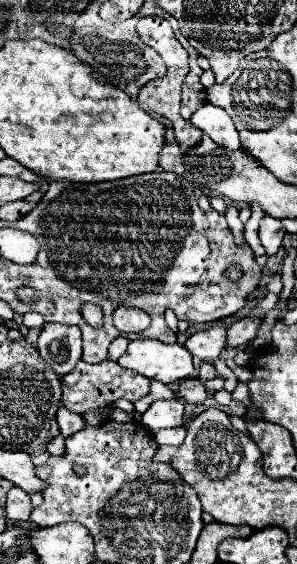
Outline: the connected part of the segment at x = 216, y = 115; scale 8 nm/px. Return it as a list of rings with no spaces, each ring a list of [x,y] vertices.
[[[211,103],[201,105],[201,109],[197,109],[191,117],[191,123],[201,129],[205,135],[209,135],[217,145],[225,147],[225,149],[239,149],[241,141],[239,141],[239,133],[231,121],[231,117],[227,115],[225,109],[215,107]]]

